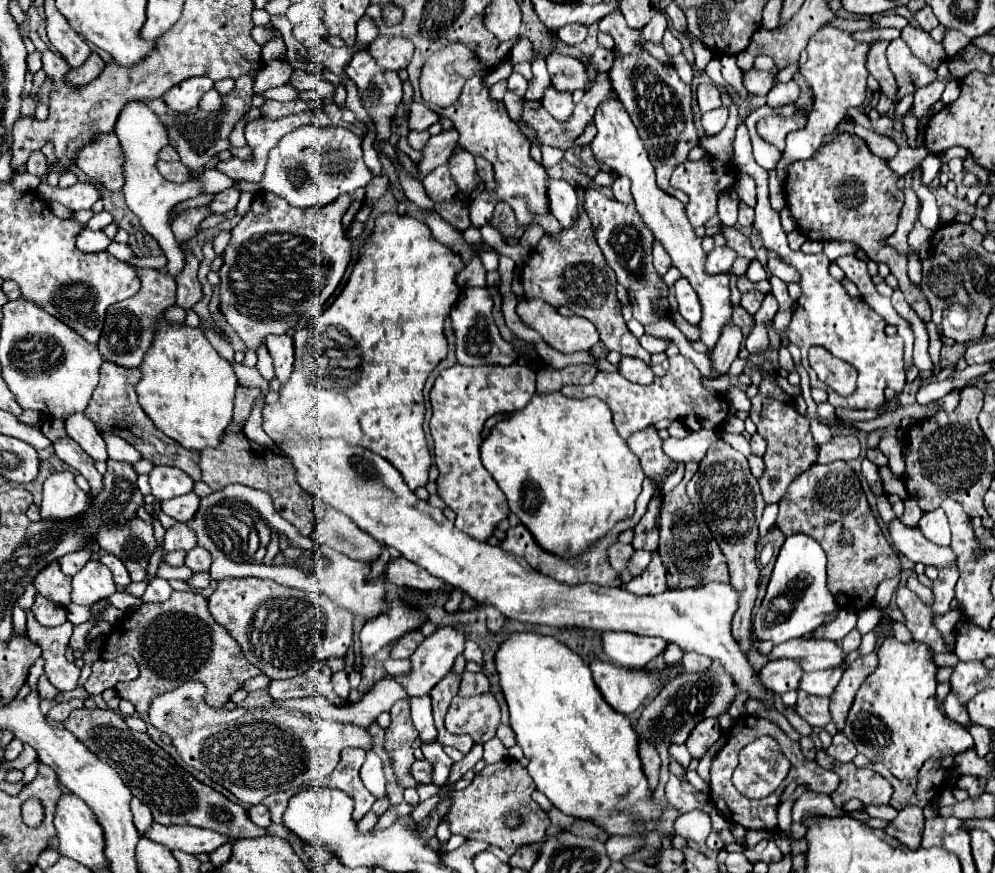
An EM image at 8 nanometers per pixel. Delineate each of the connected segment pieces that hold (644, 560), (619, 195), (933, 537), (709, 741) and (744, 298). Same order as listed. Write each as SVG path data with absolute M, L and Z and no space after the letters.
M635 551L635 555L631 557L631 561L627 563L627 569L633 573L633 575L639 575L641 571L647 569L651 561L651 553L649 551Z
M615 177L615 181L613 181L613 193L615 193L615 199L617 201L621 201L621 203L631 203L633 201L633 197L631 197L631 189L629 189L631 185L629 185L629 179L627 177Z
M941 509L923 513L923 517L917 523L917 529L935 545L949 545L949 541L951 541L949 523L947 523L947 517Z
M709 717L709 719L703 719L689 735L689 739L685 741L691 757L695 759L701 759L707 749L721 737L721 727L719 727L719 721L715 717Z
M745 291L745 293L741 293L739 305L741 305L749 315L755 315L755 313L759 311L763 299L765 299L765 293L761 293L761 291Z

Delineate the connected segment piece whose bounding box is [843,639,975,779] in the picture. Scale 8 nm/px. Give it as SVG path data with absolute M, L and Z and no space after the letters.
M887 639L879 649L879 667L857 691L843 729L861 755L885 763L897 779L917 777L927 759L949 757L975 747L969 731L937 709L937 667L931 653L927 645L917 641L901 643Z

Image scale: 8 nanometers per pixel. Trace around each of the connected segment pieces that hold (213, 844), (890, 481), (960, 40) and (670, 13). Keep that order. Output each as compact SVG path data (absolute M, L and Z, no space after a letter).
M153 823L153 827L147 831L147 835L151 841L157 841L161 845L165 845L167 849L179 849L191 855L199 855L199 853L211 853L217 847L225 845L229 839L221 833L209 831L209 829L199 829L199 827L181 827L181 825L159 825Z
M881 467L881 477L883 477L883 481L885 481L885 493L887 493L887 495L897 493L903 501L907 499L907 489L905 489L905 483L903 483L903 481L899 481L899 479L895 479L889 467Z
M947 29L945 31L945 39L943 39L943 47L947 51L947 55L955 55L961 49L965 49L965 45L969 45L969 39L965 35L961 35L955 29Z
M675 1L669 3L669 7L665 9L665 15L669 17L673 29L677 29L677 31L683 33L683 35L689 35L689 33L687 33L687 21L685 21L685 15L683 15L683 11L679 9L679 5L677 5Z

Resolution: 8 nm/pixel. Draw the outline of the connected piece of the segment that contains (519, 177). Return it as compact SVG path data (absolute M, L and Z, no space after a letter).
M485 73L471 77L463 87L461 97L453 105L445 109L437 109L437 113L441 117L451 119L455 129L459 129L459 135L461 135L459 145L463 149L467 149L473 155L481 155L493 163L497 189L495 193L479 193L471 201L471 207L469 207L471 225L479 229L485 223L489 223L489 219L493 217L495 205L499 201L505 201L513 207L519 227L527 229L529 225L535 223L533 221L535 215L549 215L549 197L547 197L549 177L545 169L529 157L529 139L509 119L505 105L489 99L489 89L483 85L483 79L485 79Z

